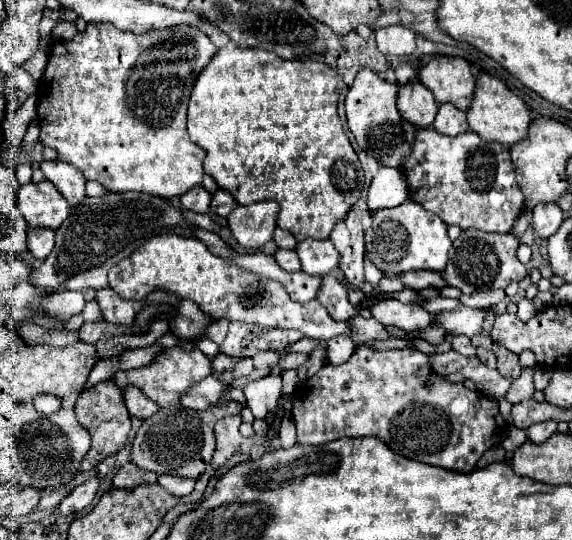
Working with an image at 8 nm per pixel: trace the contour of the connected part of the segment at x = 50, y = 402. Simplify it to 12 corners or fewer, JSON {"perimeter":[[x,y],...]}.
{"perimeter":[[37,394],[35,409],[45,416],[56,412],[61,400],[53,394]]}

